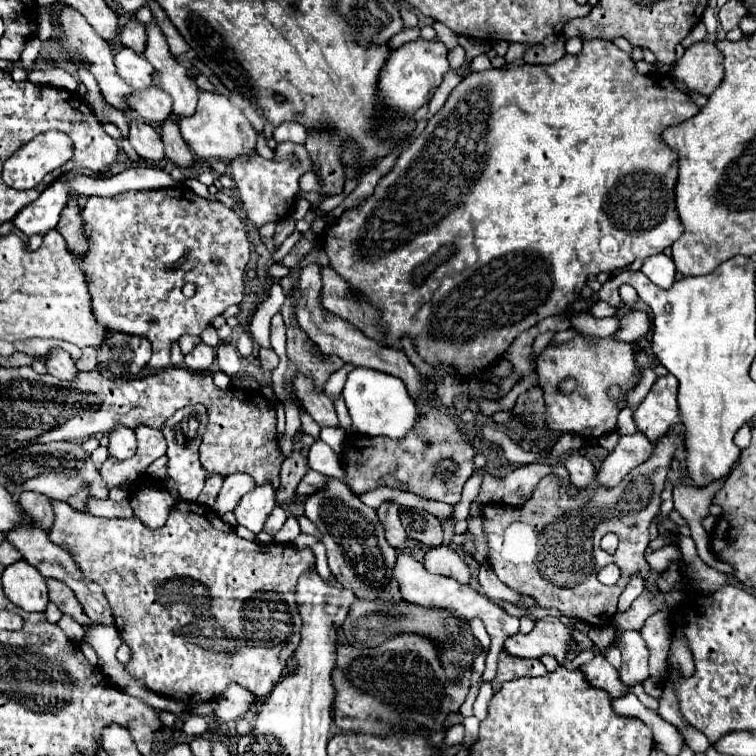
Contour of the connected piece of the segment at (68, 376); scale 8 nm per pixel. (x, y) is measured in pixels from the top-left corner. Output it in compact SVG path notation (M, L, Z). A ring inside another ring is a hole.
M50 348L44 358L44 366L46 366L48 374L56 376L58 380L72 380L72 376L76 374L76 366L74 366L70 354L62 348Z

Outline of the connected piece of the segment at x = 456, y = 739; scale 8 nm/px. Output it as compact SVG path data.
M462 724L453 725L445 731L444 743L454 746L462 743L464 738L464 726Z

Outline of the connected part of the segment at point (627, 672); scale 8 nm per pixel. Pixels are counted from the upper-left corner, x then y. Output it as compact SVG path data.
M622 632L620 640L622 650L622 668L620 668L620 680L626 686L634 686L636 682L646 680L648 674L648 648L642 640L640 632Z

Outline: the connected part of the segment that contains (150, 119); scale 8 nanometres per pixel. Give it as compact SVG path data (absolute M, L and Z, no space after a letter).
M152 84L152 88L148 90L142 90L142 92L134 90L128 96L128 108L148 124L160 124L170 116L172 100L156 84Z

